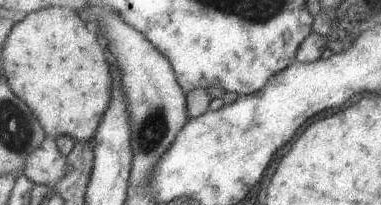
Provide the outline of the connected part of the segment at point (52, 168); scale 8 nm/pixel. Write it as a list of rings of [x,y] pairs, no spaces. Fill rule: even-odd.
[[[54,137],[47,140],[27,156],[27,164],[21,174],[27,175],[36,185],[53,186],[67,176],[67,156],[59,150]]]

